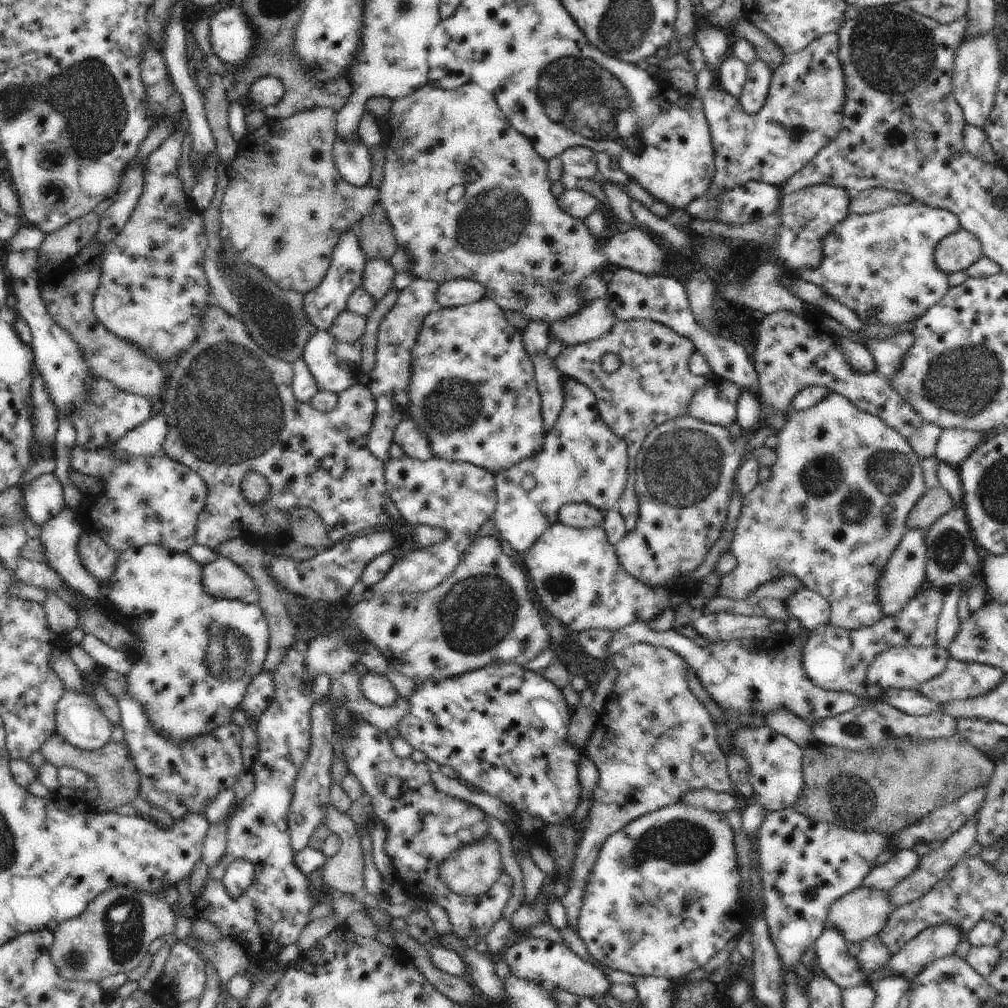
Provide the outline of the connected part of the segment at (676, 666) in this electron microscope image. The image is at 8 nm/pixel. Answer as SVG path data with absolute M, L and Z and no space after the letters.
M635 643L618 652L609 662L619 671L619 676L613 695L606 702L597 718L591 738L586 742L588 746L583 748L583 752L597 767L598 787L594 792L589 819L583 825L584 832L577 845L573 869L569 872L569 879L564 879L568 892L557 898L557 902L566 910L567 927L573 931L578 929L588 876L592 873L603 843L612 834L646 814L676 804L683 795L691 791L708 788L722 793L736 792L736 786L731 782L728 773L727 758L716 739L716 724L688 686L689 665L686 660L670 648Z

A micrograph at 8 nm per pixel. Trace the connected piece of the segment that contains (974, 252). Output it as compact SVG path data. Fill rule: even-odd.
M965 229L946 236L934 248L934 264L946 274L966 271L981 257L983 245L973 233Z

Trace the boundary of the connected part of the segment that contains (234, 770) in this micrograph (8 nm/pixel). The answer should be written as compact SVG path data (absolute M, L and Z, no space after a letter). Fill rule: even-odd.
M128 690L119 701L119 708L119 726L124 731L123 742L128 746L132 764L140 776L138 796L152 806L166 810L175 822L190 812L206 816L206 806L214 800L214 796L226 788L233 788L238 781L244 769L241 754L242 728L234 720L196 741L174 745L153 730L143 707L139 701L133 700Z

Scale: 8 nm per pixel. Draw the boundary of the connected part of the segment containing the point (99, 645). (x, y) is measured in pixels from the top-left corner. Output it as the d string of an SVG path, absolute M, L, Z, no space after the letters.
M85 634L80 645L94 659L97 666L104 671L109 669L126 676L130 672L130 668L132 668L133 662L130 660L130 656L126 656L124 652L107 646L92 634Z

